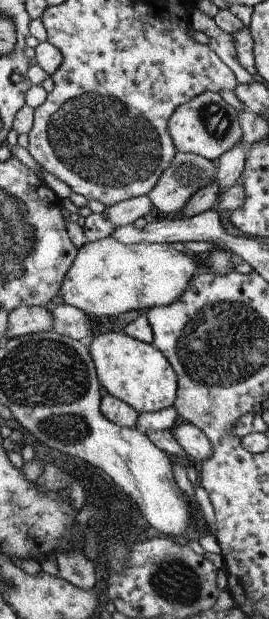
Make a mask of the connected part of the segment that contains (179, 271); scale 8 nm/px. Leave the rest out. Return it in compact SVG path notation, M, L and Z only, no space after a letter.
M111 236L80 247L61 283L57 302L80 310L86 318L110 317L131 310L152 309L176 303L202 263L174 250L172 243L116 243Z

